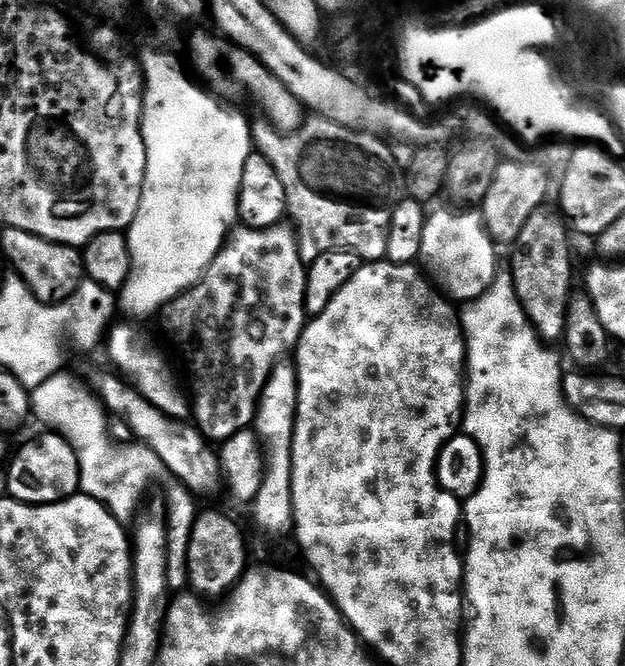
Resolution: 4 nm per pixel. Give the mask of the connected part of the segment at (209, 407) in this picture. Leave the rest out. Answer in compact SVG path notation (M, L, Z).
M244 226L241 232L233 231L203 278L163 309L164 332L184 355L188 372L192 375L190 408L194 416L196 412L195 423L209 441L226 441L255 425L264 387L273 370L283 361L280 359L287 354L288 347L299 345L300 335L305 330L304 304L309 303L309 265L306 260L304 264L295 234L284 227Z

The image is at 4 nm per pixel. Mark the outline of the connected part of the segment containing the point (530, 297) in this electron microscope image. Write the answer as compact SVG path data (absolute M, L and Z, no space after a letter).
M539 208L527 220L517 240L516 250L519 251L512 260L510 271L524 312L541 339L559 341L564 334L565 314L572 295L572 254L568 242L569 227L565 219L550 208Z

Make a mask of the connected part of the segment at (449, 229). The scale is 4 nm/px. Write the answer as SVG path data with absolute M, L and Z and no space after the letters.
M456 211L460 212L436 212L433 216L431 213L425 219L420 260L433 285L443 295L456 302L471 302L496 281L498 248L484 227L479 211Z

